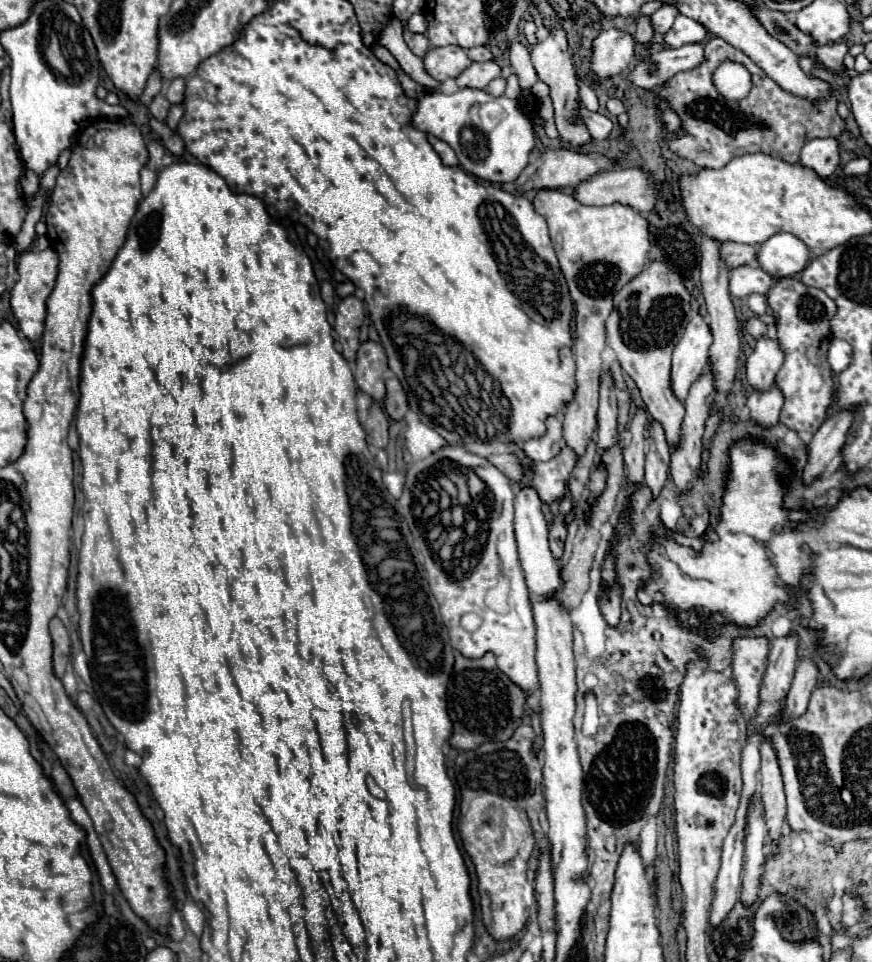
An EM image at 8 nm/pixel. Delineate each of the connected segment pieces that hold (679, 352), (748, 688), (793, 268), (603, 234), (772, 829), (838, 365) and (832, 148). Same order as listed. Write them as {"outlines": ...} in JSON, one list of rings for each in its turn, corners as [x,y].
{"outlines":[[[[695,314],[683,338],[673,350],[673,368],[671,368],[671,388],[679,400],[685,400],[689,386],[703,374],[709,366],[709,346],[713,342],[711,328],[701,314]]],[[[737,638],[733,642],[733,674],[739,686],[737,704],[747,708],[751,716],[759,704],[759,684],[765,674],[765,656],[771,644],[767,638]]],[[[775,234],[759,246],[757,262],[773,278],[797,276],[809,264],[809,248],[793,234]]],[[[539,190],[533,200],[535,210],[547,220],[553,248],[557,252],[561,272],[567,280],[569,294],[577,304],[577,340],[575,354],[575,396],[567,402],[557,418],[563,425],[565,442],[581,456],[591,440],[597,424],[599,404],[599,376],[601,376],[601,350],[607,344],[605,320],[613,310],[613,296],[637,276],[651,248],[649,222],[625,204],[609,206],[585,206],[575,196],[559,190]]],[[[763,740],[761,744],[761,786],[759,794],[765,804],[765,820],[771,840],[777,840],[783,832],[783,818],[785,818],[785,792],[783,792],[783,778],[777,756],[773,752],[771,740]]],[[[835,338],[829,346],[829,364],[833,368],[835,374],[841,374],[849,364],[851,364],[851,344],[847,344],[845,340]]],[[[817,138],[803,146],[801,150],[801,166],[813,168],[821,178],[829,178],[839,166],[839,142],[837,138]]]]}

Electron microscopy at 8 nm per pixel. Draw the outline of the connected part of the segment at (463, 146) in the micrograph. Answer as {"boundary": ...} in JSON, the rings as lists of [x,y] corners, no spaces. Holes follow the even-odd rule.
{"boundary":[[[461,88],[455,94],[425,92],[419,98],[419,106],[413,116],[413,126],[447,142],[455,150],[459,166],[465,172],[497,184],[515,182],[515,178],[527,166],[529,152],[535,148],[533,122],[521,112],[519,102],[509,100],[505,96],[495,98],[485,90]],[[491,102],[499,104],[499,128],[493,128],[493,132],[489,132],[491,128],[485,128],[483,120],[483,108]]]}

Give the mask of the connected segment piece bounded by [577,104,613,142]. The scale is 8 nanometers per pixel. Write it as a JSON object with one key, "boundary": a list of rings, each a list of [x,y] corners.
{"boundary":[[[579,104],[579,108],[577,108],[577,122],[583,122],[583,124],[587,126],[591,138],[593,138],[593,140],[599,140],[599,142],[605,140],[605,138],[609,136],[611,128],[613,128],[613,124],[611,124],[609,118],[605,118],[605,116],[601,116],[601,114],[597,114],[597,112],[589,112],[589,110],[587,110],[585,106],[581,106],[581,104]]]}

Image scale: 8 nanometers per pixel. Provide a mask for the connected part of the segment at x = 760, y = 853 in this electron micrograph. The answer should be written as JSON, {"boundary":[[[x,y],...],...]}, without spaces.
{"boundary":[[[751,806],[749,818],[747,818],[747,838],[745,838],[745,848],[747,848],[747,860],[745,860],[745,878],[743,878],[743,888],[741,888],[741,900],[743,904],[753,904],[757,900],[757,892],[761,886],[761,874],[765,866],[765,822],[761,812]]]}

